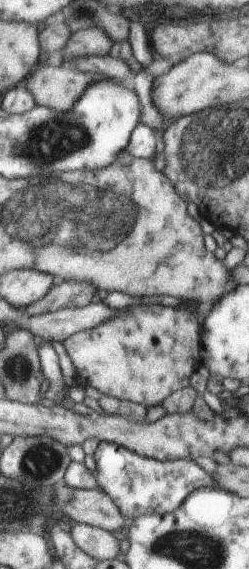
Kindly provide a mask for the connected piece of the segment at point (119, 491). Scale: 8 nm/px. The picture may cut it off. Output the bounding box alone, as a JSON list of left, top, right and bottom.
[93,441,215,521]

